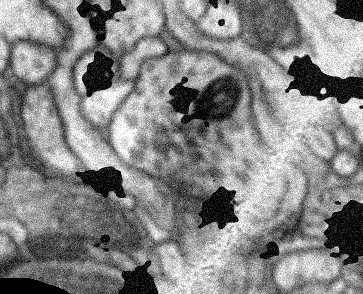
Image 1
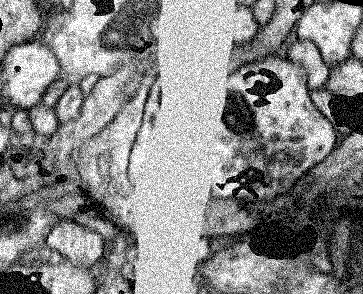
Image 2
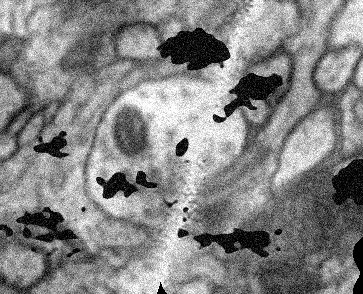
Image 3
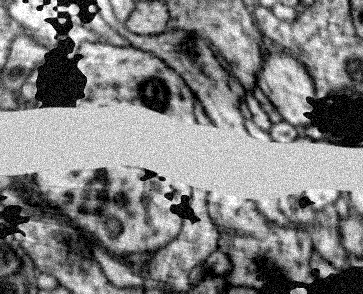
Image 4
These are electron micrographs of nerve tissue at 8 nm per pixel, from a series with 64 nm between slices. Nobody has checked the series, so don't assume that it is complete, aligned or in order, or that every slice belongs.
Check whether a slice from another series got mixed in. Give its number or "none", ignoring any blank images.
none

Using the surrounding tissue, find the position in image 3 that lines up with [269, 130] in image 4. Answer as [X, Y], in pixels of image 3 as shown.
[19, 142]

